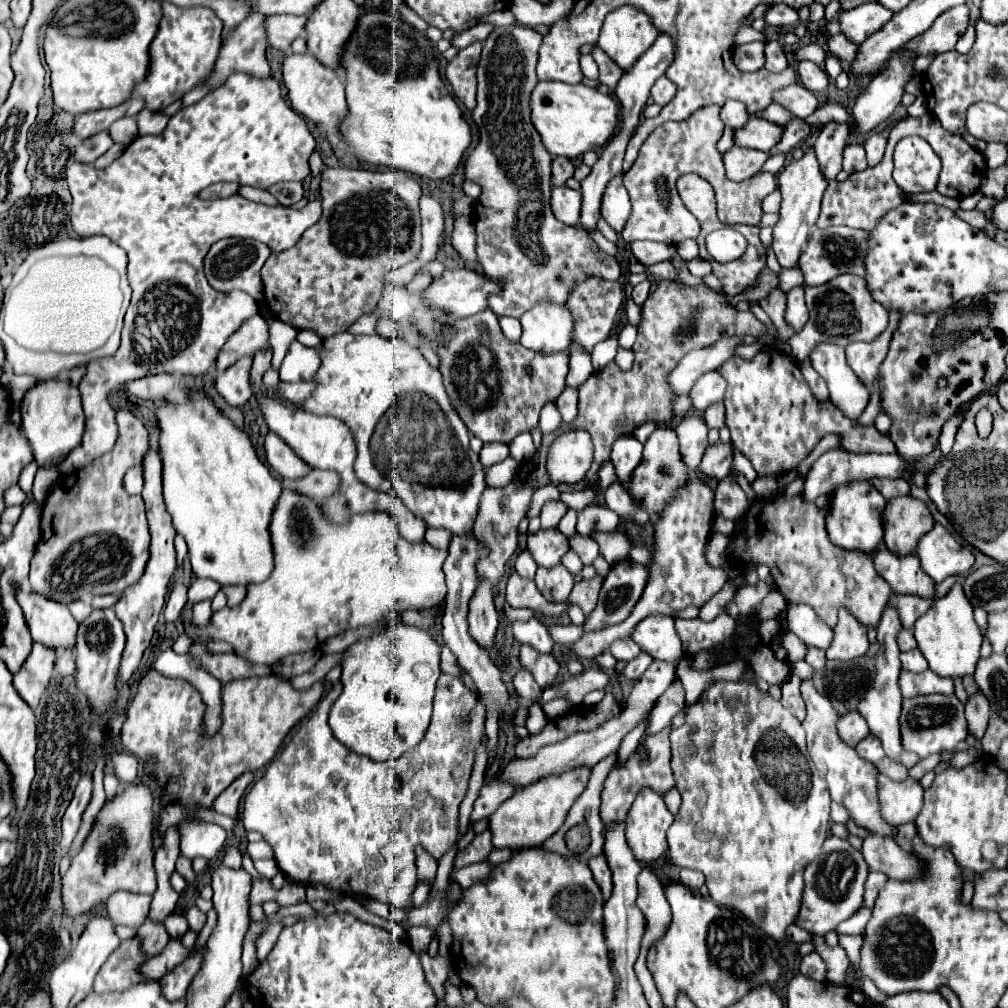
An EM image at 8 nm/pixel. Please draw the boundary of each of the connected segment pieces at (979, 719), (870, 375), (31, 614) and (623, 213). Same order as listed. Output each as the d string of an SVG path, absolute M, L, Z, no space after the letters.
M976 693L976 695L968 697L966 719L968 719L970 735L974 735L980 741L986 727L988 727L988 719L990 719L990 703L982 693Z
M890 311L890 325L888 331L884 331L884 335L880 335L876 341L872 343L854 343L846 347L846 359L848 365L852 367L852 371L856 373L856 377L870 389L872 383L878 377L880 365L886 359L888 353L888 343L892 339L892 333L898 325L898 311Z
M20 587L16 597L36 643L58 653L74 649L78 623L66 605L36 595L28 587Z
M624 173L616 175L616 179L608 181L608 187L604 189L604 199L602 199L602 207L600 213L602 217L610 223L610 227L620 233L622 227L626 225L628 217L630 217L630 199L628 199L628 191L622 185L622 177Z

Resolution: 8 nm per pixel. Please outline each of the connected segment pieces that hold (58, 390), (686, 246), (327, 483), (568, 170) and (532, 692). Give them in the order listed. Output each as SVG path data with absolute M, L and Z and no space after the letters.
M66 379L42 381L32 387L22 401L22 431L32 447L34 461L40 467L56 467L66 455L82 441L84 433L84 411L80 403L80 393Z
M688 239L688 241L684 241L684 243L680 243L678 245L678 253L680 253L680 257L682 259L694 259L694 257L698 257L698 245L696 245L696 241L692 241L692 239Z
M312 469L306 477L300 477L296 481L282 479L282 489L296 491L314 501L326 499L328 495L336 491L336 487L338 487L338 475L332 471L322 471L322 469Z
M552 157L552 185L564 185L566 179L574 175L574 165L570 159Z
M520 669L520 671L512 677L512 683L514 683L514 689L516 689L516 693L518 693L520 697L530 699L532 703L538 703L538 701L540 701L542 689L540 689L540 685L532 679L530 671Z

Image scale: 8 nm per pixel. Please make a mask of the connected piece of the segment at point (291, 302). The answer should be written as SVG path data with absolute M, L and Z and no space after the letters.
M348 167L322 169L322 217L302 235L300 243L288 251L272 253L262 267L264 299L272 315L296 329L314 329L322 339L346 331L356 319L372 313L382 297L384 275L412 263L420 253L418 201L422 189L408 173L366 171Z

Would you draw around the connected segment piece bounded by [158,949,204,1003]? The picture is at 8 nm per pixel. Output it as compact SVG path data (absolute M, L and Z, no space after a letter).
M204 949L196 951L194 955L190 955L184 963L180 963L178 967L174 967L170 973L166 973L158 983L164 991L164 997L174 1003L174 1001L184 1001L186 999L186 991L194 979L194 975L200 971L204 959Z

